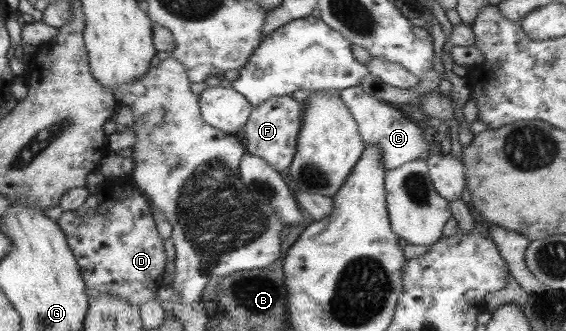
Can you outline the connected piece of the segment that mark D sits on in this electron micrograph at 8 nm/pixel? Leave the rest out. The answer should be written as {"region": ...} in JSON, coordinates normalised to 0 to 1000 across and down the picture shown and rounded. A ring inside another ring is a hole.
{"region":[[[228,529],[184,544],[175,568],[182,607],[173,619],[143,613],[125,640],[111,640],[99,665],[118,743],[133,773],[150,873],[171,888],[196,888],[224,906],[235,927],[277,900],[293,795],[288,725],[277,704],[260,601],[246,583]]]}

